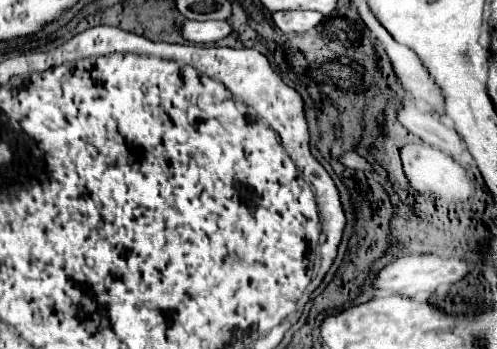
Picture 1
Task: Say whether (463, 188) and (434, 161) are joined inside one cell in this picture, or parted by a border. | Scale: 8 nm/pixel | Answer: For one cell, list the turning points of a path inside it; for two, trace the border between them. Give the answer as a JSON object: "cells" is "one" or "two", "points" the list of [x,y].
{"cells":"one","points":[[447,177]]}

